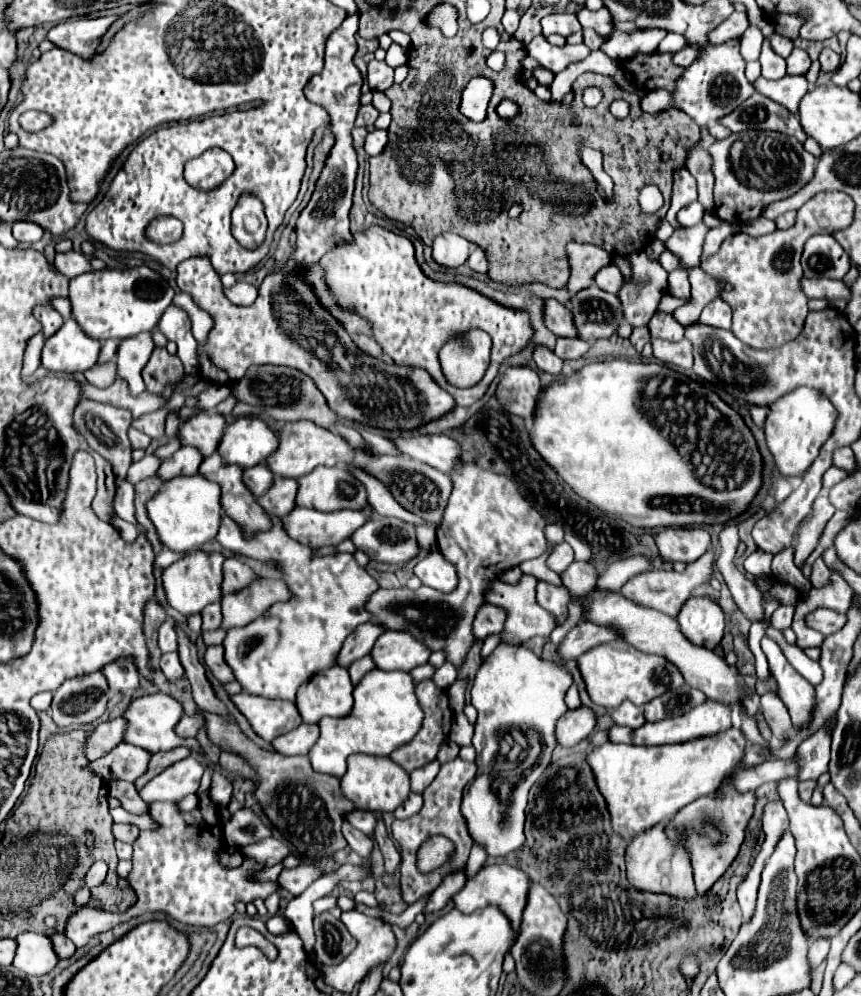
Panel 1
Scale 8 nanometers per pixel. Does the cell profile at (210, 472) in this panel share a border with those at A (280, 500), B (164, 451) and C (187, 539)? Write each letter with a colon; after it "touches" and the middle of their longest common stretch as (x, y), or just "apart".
A: touches (262, 507)
B: apart
C: touches (219, 489)

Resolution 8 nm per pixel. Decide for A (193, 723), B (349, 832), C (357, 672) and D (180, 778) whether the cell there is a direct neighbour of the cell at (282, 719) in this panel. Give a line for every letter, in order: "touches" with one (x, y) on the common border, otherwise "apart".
A: apart
B: apart
C: apart
D: apart

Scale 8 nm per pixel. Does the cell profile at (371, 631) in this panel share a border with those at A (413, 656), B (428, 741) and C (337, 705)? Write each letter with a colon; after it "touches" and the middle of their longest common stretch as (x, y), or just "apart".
A: touches (374, 642)
B: apart
C: touches (341, 666)

